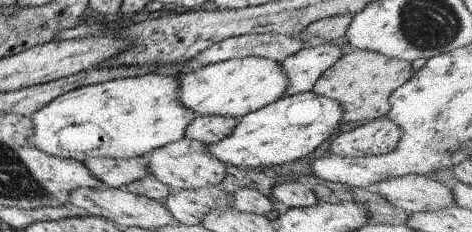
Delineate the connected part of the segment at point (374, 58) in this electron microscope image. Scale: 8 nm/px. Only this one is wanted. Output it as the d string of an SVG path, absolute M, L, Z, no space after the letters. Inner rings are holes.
M354 49L353 53L343 55L322 74L315 83L313 92L340 102L344 108L344 122L367 122L387 116L391 94L415 73L411 61L367 49Z

